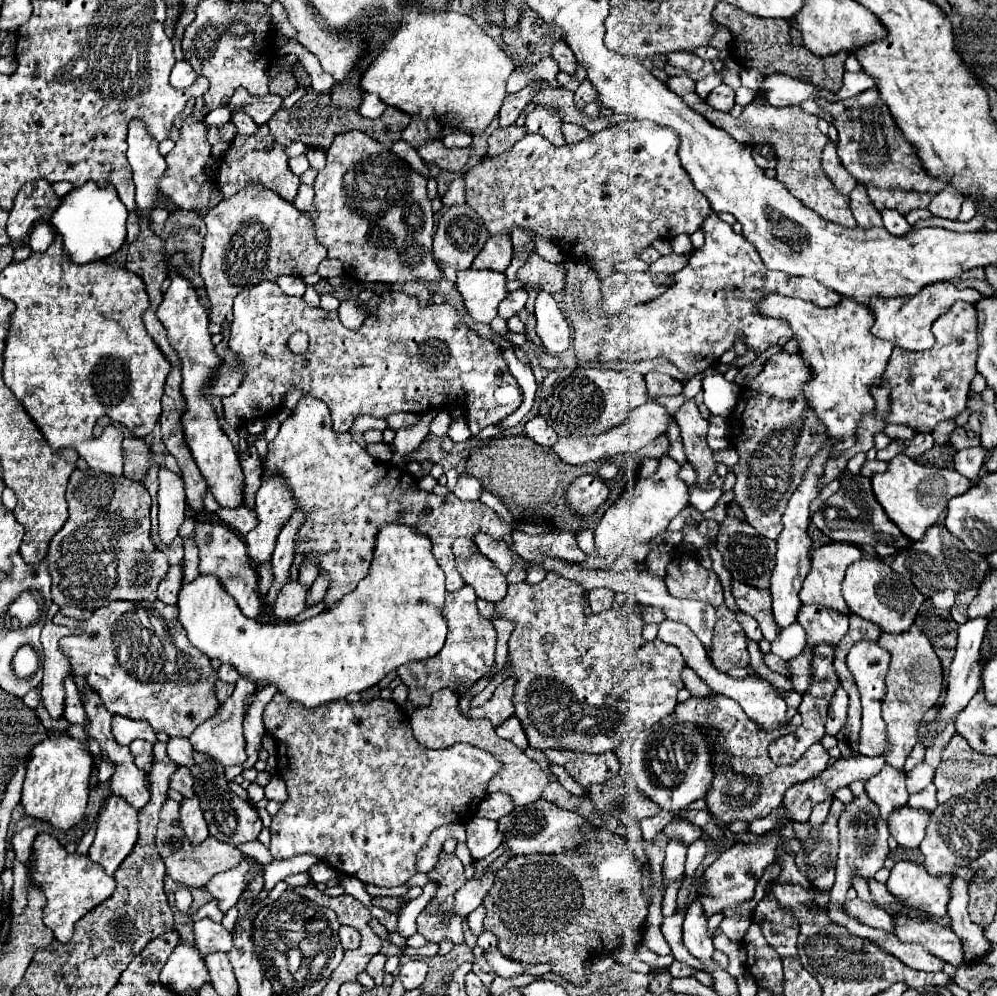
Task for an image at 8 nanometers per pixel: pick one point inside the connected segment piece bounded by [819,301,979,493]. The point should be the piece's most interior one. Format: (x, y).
(931, 386)

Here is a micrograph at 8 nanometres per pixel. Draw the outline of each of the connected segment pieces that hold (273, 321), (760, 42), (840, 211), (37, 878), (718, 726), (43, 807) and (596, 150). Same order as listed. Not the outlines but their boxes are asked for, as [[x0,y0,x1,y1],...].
[[221,281,523,435],[713,3,847,91],[667,75,855,227],[31,833,115,943],[671,695,829,823],[21,733,93,833],[463,121,711,279]]

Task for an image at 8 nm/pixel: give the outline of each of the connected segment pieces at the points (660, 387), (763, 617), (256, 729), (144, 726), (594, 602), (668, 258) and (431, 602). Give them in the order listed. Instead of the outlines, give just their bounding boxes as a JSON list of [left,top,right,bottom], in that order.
[[645,373,683,399],[733,581,779,641],[243,687,275,769],[113,715,157,745],[589,589,615,615],[649,253,689,275],[177,523,447,707]]

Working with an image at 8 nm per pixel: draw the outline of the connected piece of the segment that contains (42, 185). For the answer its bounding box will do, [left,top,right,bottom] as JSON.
[7,179,61,241]

